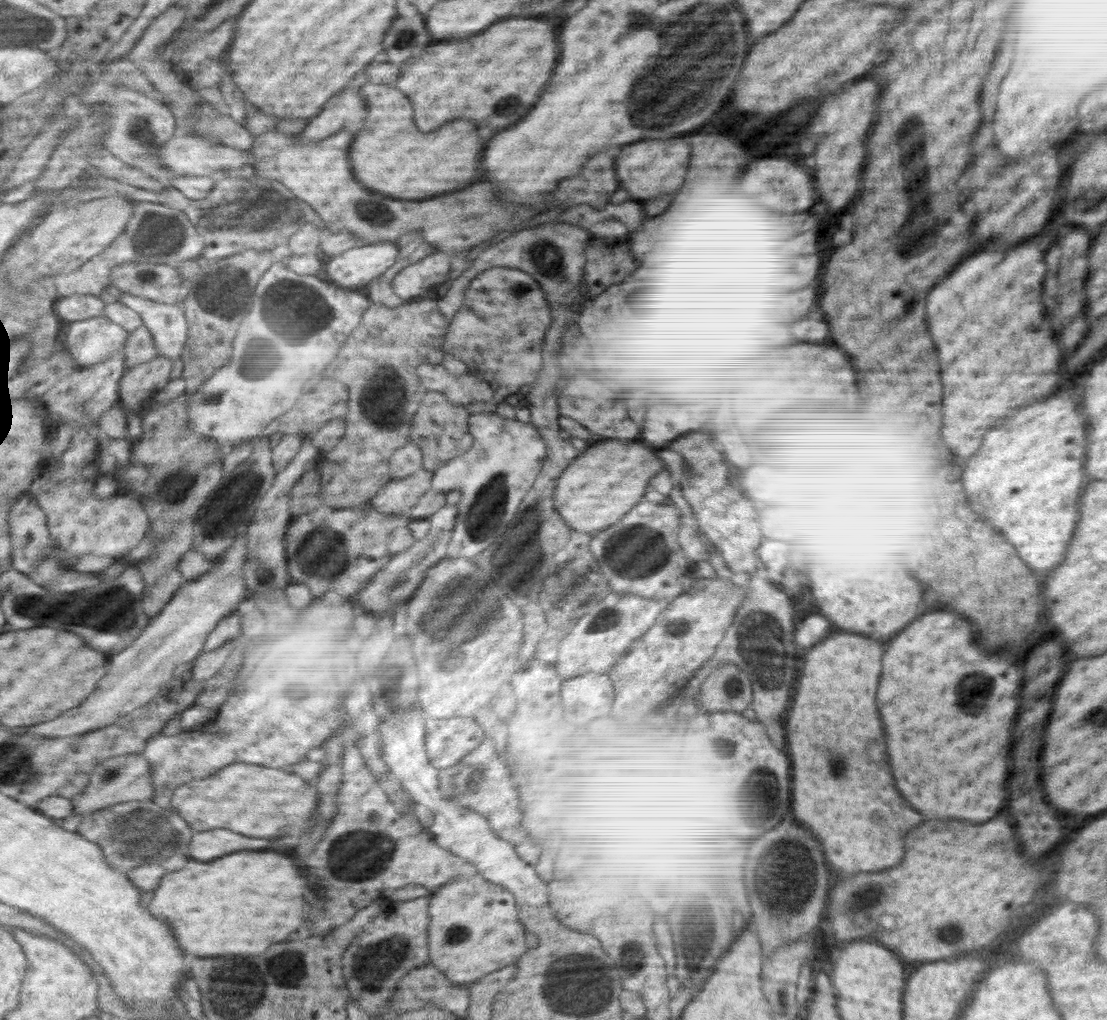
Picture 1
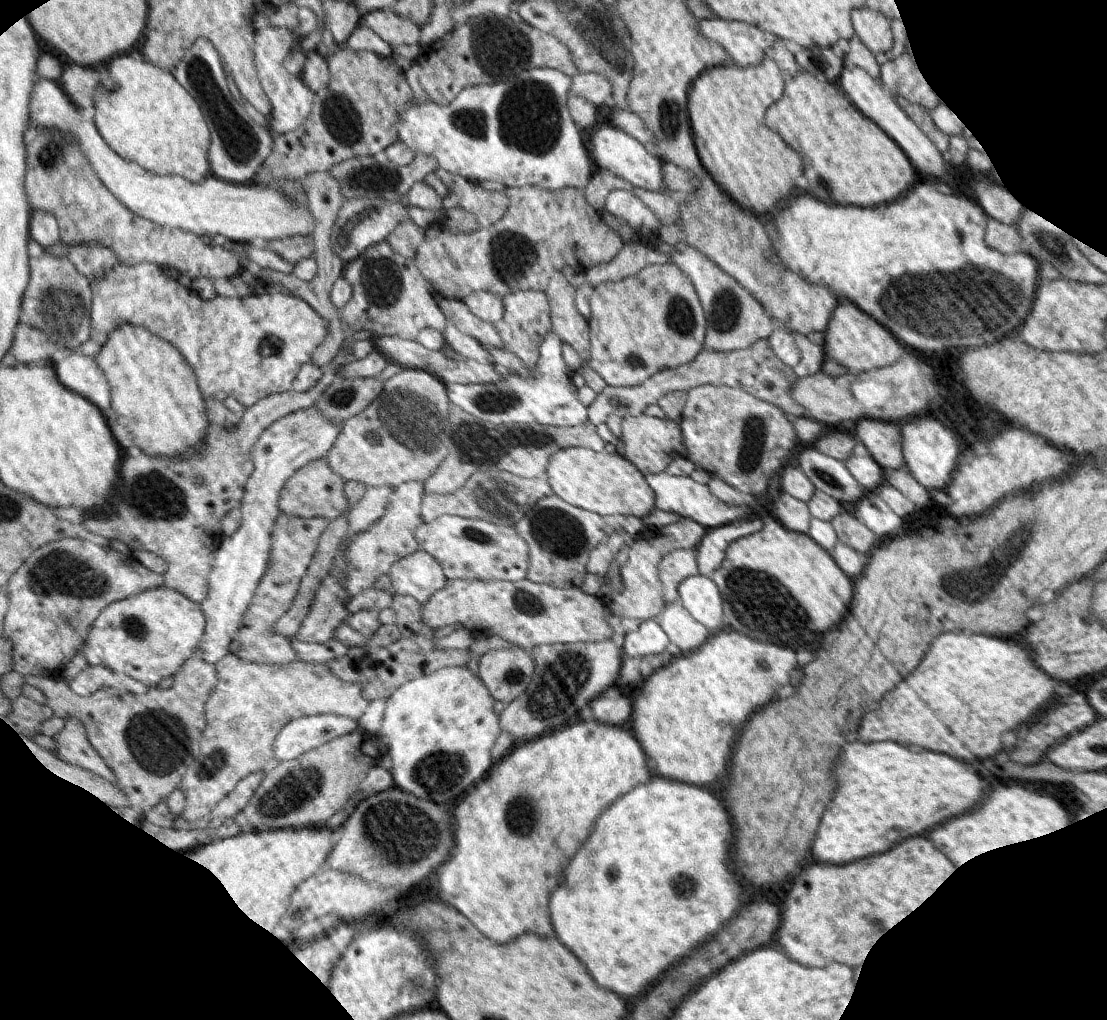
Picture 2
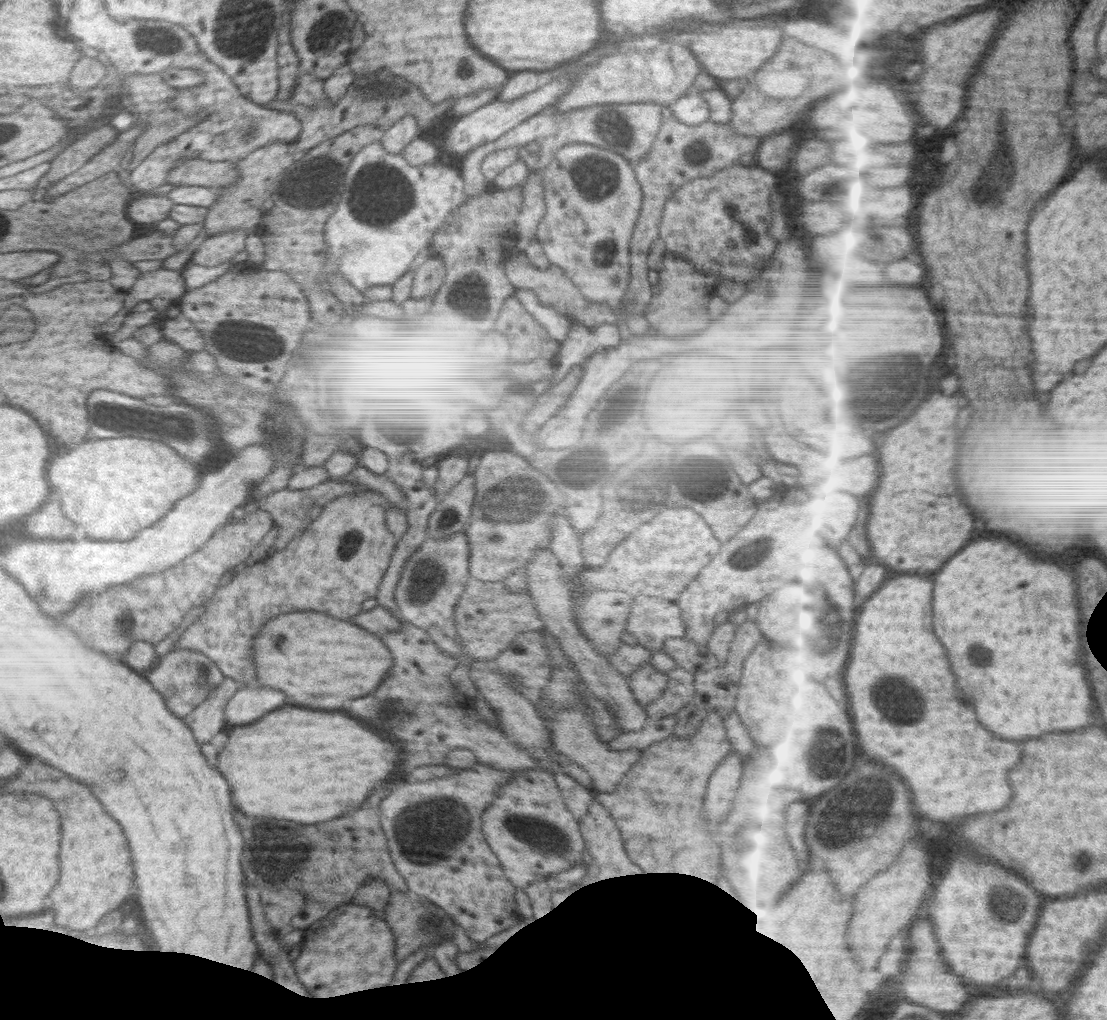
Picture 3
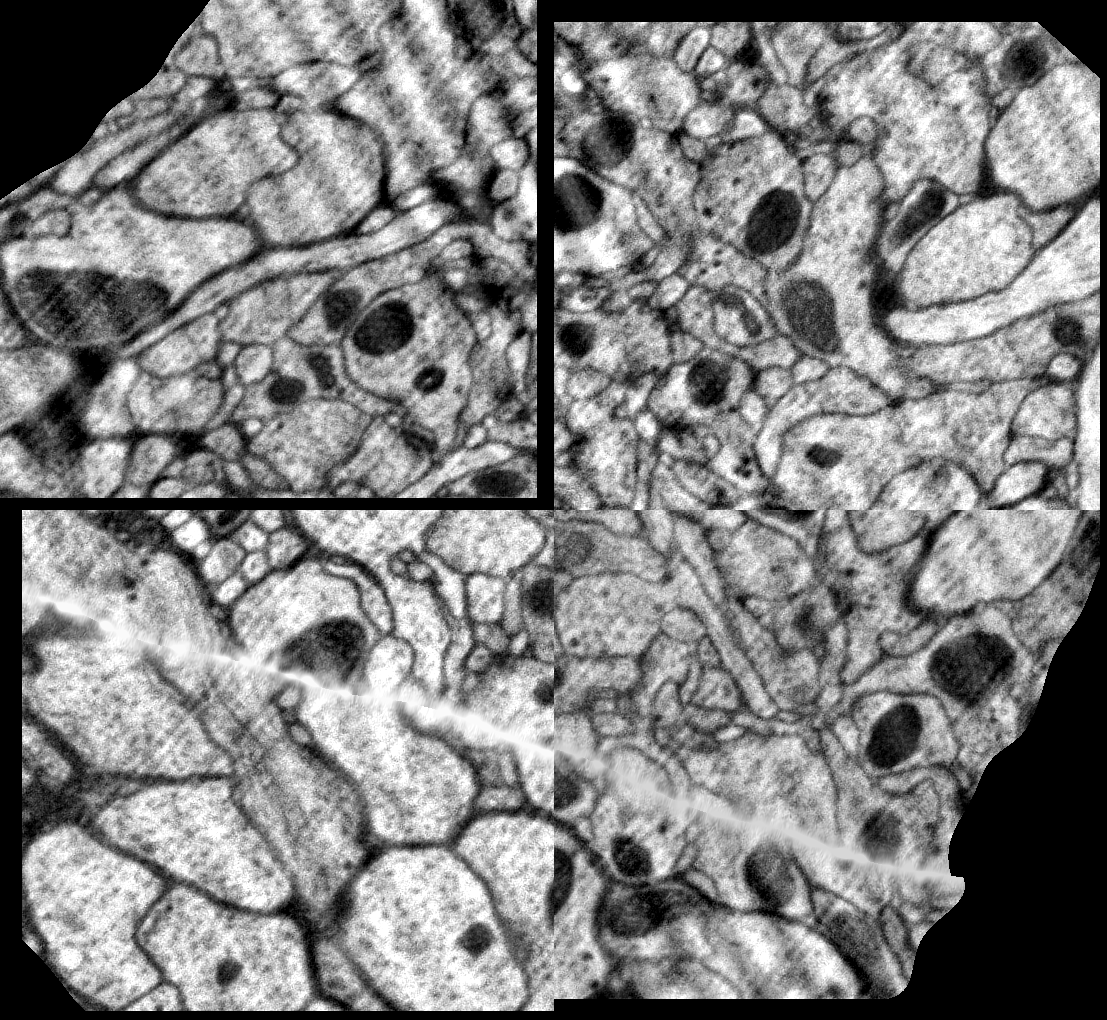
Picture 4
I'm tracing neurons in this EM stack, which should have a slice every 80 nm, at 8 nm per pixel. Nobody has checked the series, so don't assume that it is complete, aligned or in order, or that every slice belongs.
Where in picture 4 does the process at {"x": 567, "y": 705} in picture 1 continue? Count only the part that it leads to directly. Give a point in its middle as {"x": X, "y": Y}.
{"x": 666, "y": 659}

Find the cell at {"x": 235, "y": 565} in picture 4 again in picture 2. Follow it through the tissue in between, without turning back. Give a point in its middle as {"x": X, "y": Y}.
{"x": 852, "y": 531}

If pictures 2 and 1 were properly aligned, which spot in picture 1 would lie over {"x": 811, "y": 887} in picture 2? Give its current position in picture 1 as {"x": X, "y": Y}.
{"x": 1064, "y": 593}

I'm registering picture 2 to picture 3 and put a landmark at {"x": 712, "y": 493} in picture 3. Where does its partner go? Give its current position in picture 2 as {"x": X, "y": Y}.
{"x": 555, "y": 547}

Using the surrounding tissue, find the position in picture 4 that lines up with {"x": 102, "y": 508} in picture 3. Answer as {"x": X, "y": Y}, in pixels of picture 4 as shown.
{"x": 1006, "y": 250}

